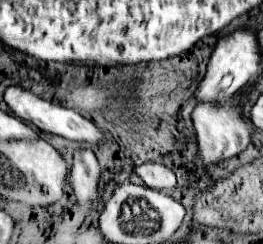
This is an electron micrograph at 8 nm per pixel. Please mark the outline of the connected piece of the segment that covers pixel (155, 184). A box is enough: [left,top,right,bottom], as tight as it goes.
[136,164,176,192]

